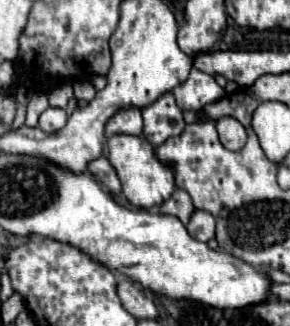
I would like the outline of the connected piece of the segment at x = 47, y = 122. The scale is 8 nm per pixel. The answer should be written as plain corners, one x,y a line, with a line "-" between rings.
48,107
42,115
40,115
40,129
46,133
56,133
58,129
62,129
66,125
66,113
64,109
54,109

